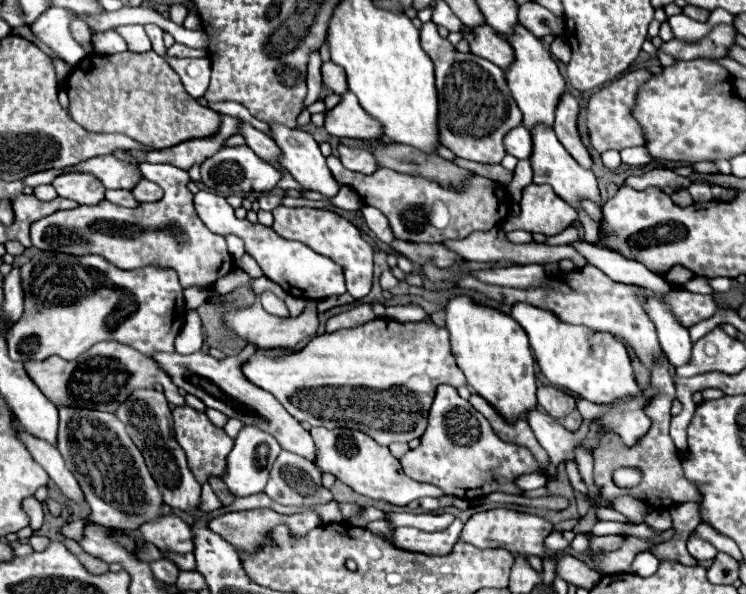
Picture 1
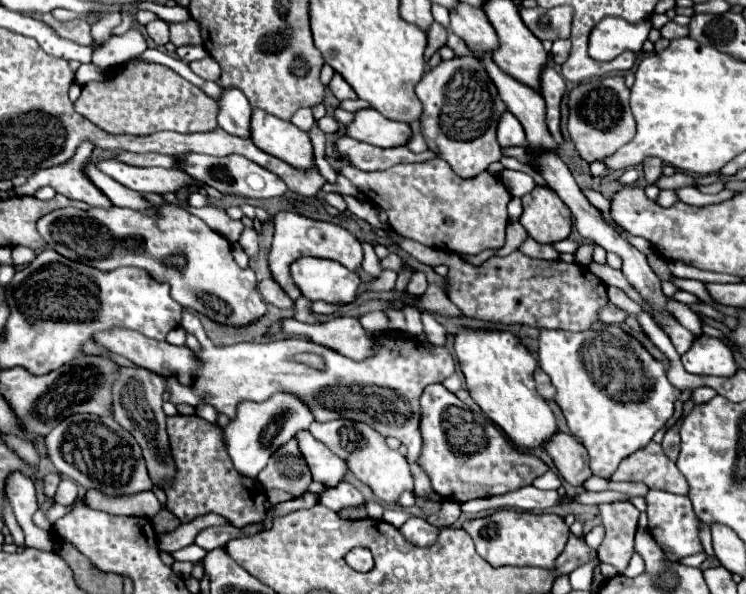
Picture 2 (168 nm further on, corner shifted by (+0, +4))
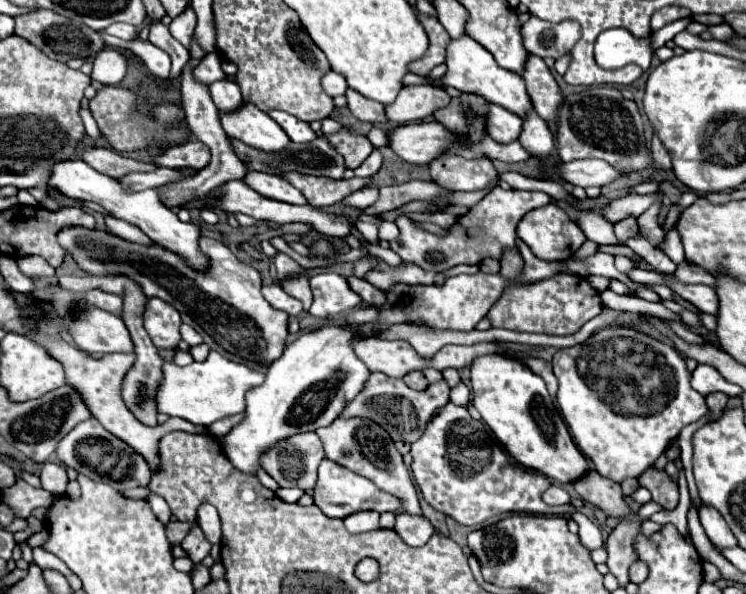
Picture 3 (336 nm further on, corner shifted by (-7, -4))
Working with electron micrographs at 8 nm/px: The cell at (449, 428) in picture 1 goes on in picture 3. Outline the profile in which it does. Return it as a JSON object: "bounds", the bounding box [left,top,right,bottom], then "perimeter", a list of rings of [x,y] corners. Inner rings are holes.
{"bounds":[411,402,571,526],"perimeter":[[[453,402],[429,420],[423,436],[411,446],[411,456],[413,478],[425,502],[461,526],[475,526],[499,514],[560,514],[571,505],[549,508],[541,500],[541,494],[551,486],[551,480],[515,464],[499,442],[485,432],[483,422],[473,420],[467,408]]]}

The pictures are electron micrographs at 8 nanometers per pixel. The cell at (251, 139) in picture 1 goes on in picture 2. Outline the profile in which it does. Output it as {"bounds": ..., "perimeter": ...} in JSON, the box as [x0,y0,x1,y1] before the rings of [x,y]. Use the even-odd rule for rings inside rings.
{"bounds":[218,88,252,138],"perimeter":[[[236,88],[224,90],[218,106],[220,106],[220,118],[218,118],[220,128],[224,128],[226,132],[230,132],[234,136],[250,138],[252,108],[250,108],[246,96]]]}

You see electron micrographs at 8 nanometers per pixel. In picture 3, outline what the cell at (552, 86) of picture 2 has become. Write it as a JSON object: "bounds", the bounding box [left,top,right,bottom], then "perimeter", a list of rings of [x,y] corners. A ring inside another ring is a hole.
{"bounds":[521,54,561,122],"perimeter":[[[529,54],[521,78],[525,80],[527,96],[531,96],[531,104],[539,116],[543,116],[545,122],[553,120],[557,116],[557,108],[561,104],[561,90],[545,66],[543,58]]]}

